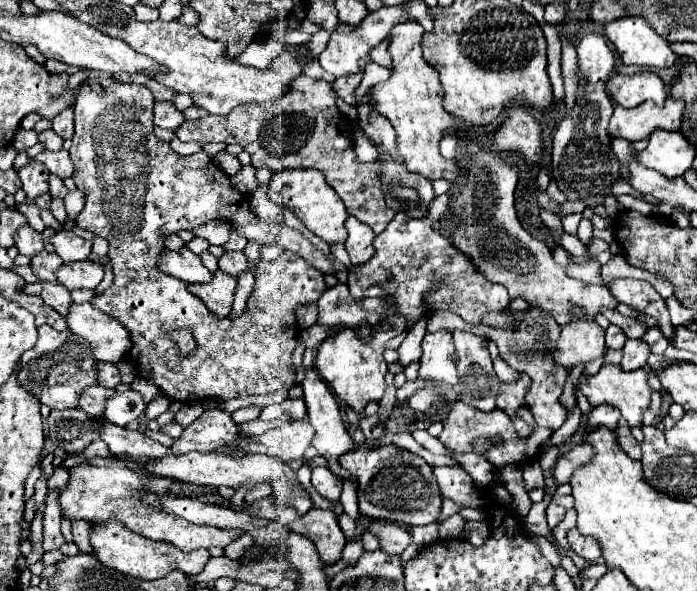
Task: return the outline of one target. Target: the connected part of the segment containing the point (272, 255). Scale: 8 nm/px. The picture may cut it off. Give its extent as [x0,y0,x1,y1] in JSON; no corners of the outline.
[259,243,283,261]

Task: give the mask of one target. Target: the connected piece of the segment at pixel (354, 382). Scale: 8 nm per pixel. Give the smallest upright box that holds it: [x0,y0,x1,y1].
[315,313,407,413]

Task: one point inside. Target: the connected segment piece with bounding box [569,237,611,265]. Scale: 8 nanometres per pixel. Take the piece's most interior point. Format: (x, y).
(597, 250)

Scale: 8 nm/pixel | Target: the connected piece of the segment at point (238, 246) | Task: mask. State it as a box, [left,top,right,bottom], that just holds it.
[223,227,247,251]

